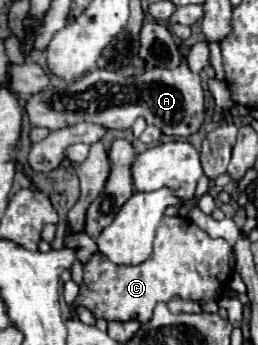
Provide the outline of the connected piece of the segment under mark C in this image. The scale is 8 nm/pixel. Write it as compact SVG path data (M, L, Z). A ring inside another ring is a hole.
M165 216L157 228L153 254L137 266L117 266L109 262L101 252L93 254L83 266L83 284L77 304L89 308L95 318L103 320L137 320L149 322L157 302L169 302L179 296L205 304L219 300L227 280L233 274L229 264L231 246L221 238L211 238L207 232L197 228L191 220L179 216Z

